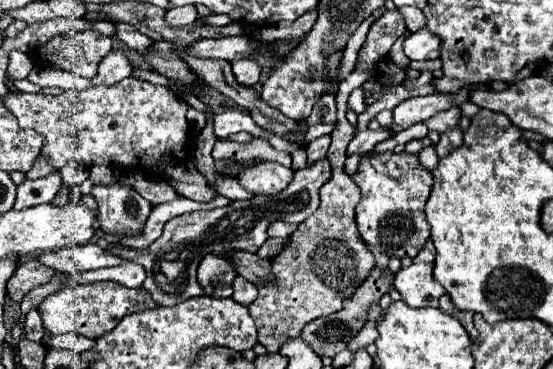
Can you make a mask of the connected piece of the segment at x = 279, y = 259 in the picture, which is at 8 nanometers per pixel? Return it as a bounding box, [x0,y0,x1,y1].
[249,70,375,352]

